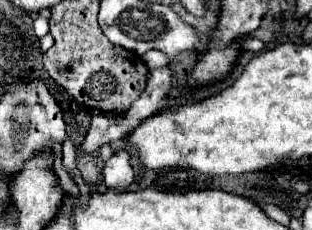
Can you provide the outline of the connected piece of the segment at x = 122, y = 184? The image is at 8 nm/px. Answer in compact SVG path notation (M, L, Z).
M125 150L115 152L107 162L105 162L105 186L111 190L127 190L129 184L133 182L133 168L131 168L131 156Z

